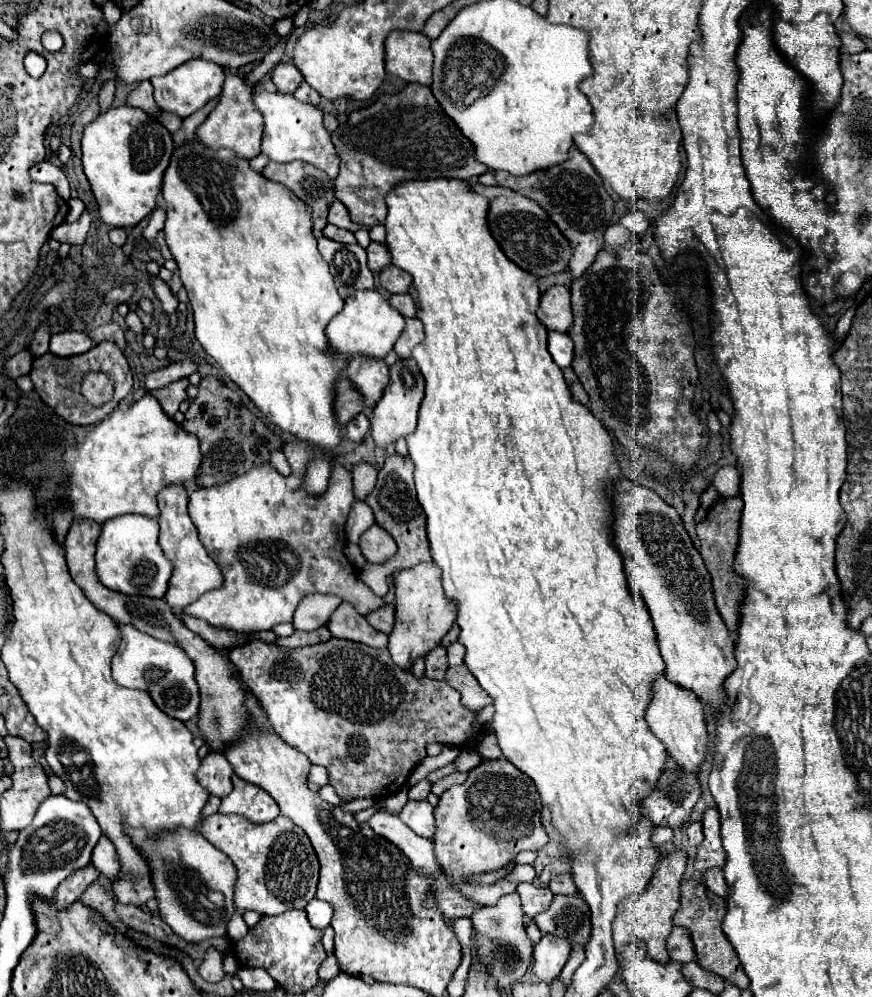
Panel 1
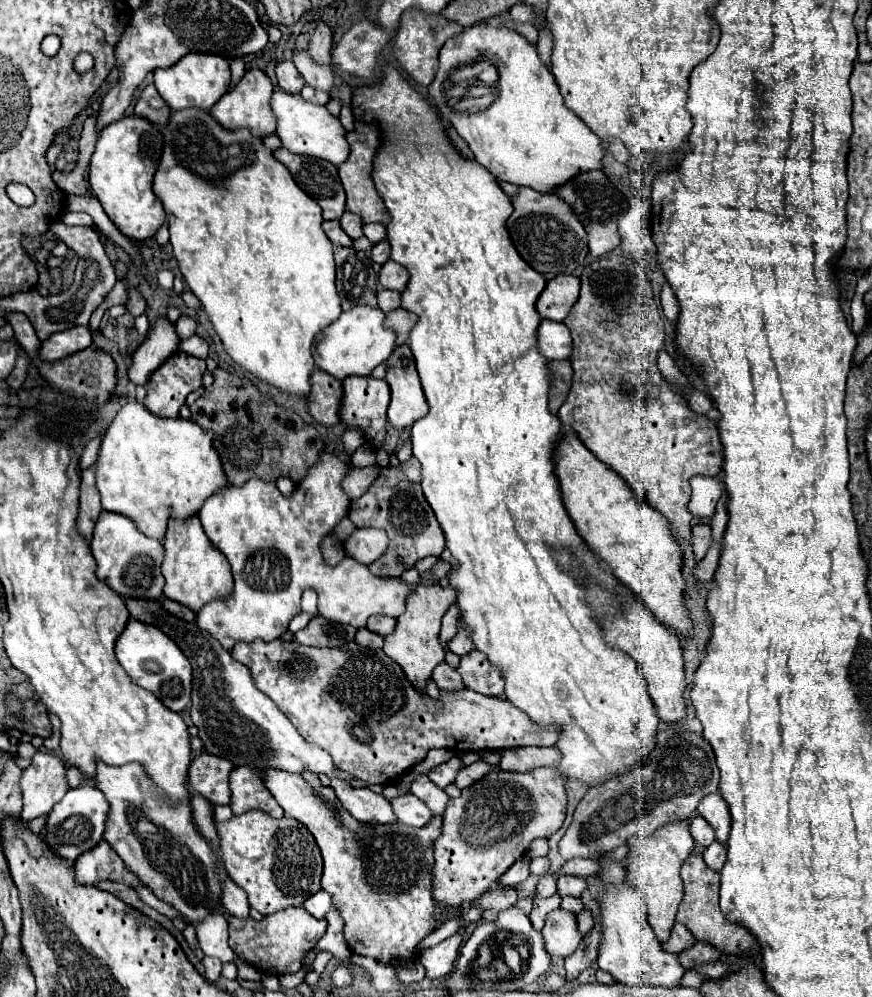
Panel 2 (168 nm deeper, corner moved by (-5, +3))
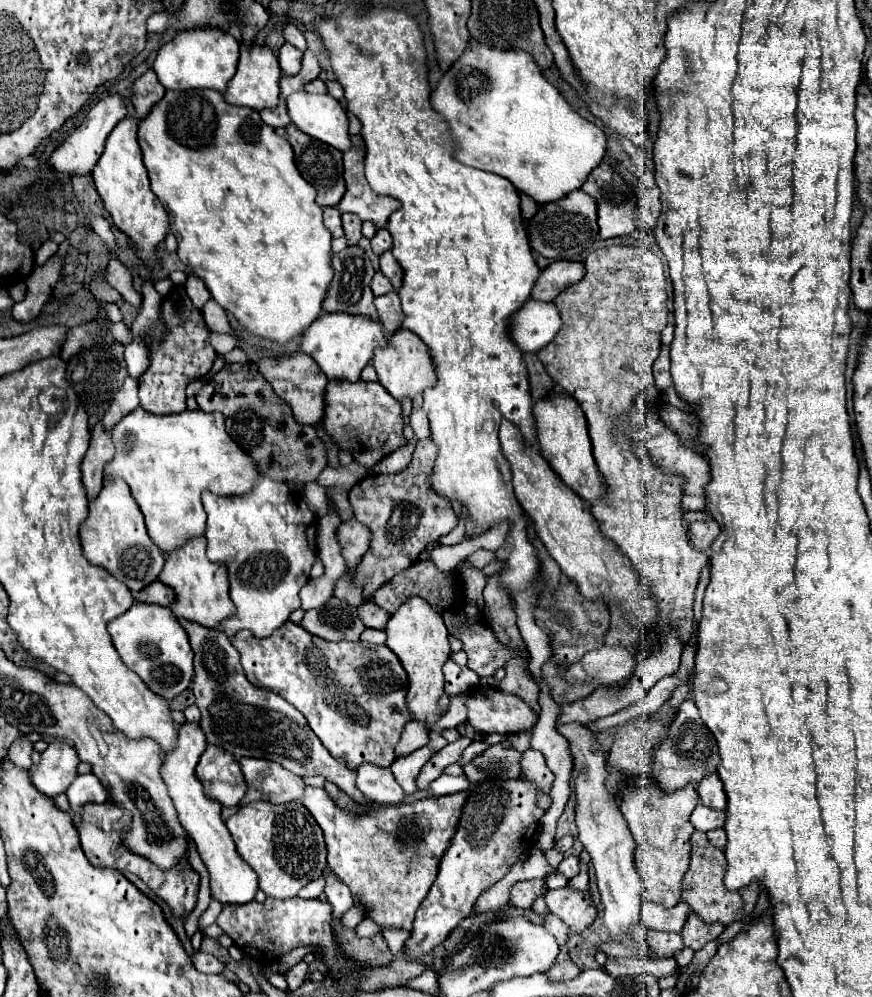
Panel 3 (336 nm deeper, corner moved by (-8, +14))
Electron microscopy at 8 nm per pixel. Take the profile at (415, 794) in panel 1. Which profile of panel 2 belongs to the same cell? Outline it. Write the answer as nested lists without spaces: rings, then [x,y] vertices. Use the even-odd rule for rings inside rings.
[[[453,756],[449,762],[435,766],[435,768],[429,772],[429,778],[431,778],[439,788],[445,788],[447,784],[451,784],[451,782],[455,780],[457,772],[459,772],[463,766],[465,766],[465,764],[459,760],[459,756]]]

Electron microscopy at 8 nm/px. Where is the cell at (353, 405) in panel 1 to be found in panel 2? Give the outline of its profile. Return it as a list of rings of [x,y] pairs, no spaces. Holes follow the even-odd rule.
[[[315,368],[311,374],[311,392],[307,400],[309,414],[323,426],[335,426],[339,424],[341,398],[341,380],[335,380],[327,372]]]

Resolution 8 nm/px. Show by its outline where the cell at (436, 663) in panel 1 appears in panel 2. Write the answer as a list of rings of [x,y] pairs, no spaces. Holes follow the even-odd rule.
[[[439,664],[435,670],[433,670],[433,676],[431,676],[437,684],[439,690],[461,690],[465,688],[461,676],[457,670],[453,670],[449,664]]]

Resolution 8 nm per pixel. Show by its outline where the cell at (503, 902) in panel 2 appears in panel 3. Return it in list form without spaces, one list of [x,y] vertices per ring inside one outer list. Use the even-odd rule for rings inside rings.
[[[530,879],[530,881],[520,881],[510,889],[510,903],[520,909],[530,909],[532,901],[542,893],[546,887],[544,879]]]

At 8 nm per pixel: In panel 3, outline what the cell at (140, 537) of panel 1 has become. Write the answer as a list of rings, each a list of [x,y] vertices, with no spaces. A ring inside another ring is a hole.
[[[106,479],[100,497],[96,497],[96,501],[90,501],[88,509],[90,515],[80,529],[84,557],[92,565],[100,565],[108,569],[108,573],[118,581],[122,581],[134,595],[142,591],[146,585],[150,585],[152,581],[156,581],[164,567],[164,553],[148,537],[144,515],[138,509],[134,497],[130,495],[128,485],[124,481]]]

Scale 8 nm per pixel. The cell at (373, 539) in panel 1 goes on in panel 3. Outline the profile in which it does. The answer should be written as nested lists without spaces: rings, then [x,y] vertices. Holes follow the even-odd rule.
[[[358,519],[342,521],[342,525],[338,527],[338,541],[342,545],[342,557],[346,559],[348,565],[354,565],[362,559],[362,555],[370,547],[370,539],[372,539],[370,529]]]

